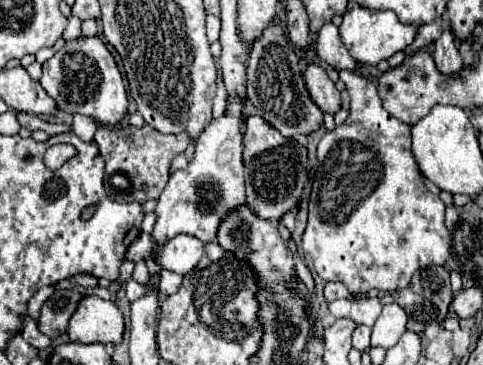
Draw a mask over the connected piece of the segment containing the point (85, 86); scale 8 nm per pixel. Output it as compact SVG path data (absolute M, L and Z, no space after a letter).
M81 36L65 42L65 46L43 64L39 84L65 114L85 114L101 126L119 124L127 114L129 102L121 72L113 60L113 54L99 36Z

